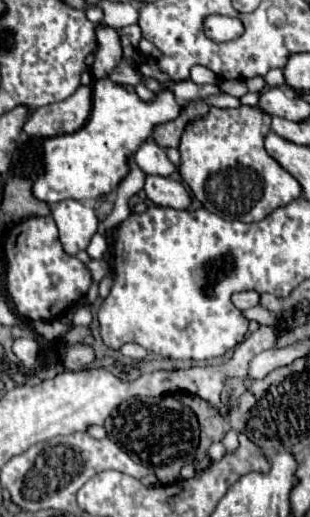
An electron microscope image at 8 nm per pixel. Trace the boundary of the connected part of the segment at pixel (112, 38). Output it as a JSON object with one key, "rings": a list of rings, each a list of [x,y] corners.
{"rings":[[[98,25],[96,39],[98,39],[98,51],[92,63],[92,77],[104,79],[122,61],[122,45],[118,33],[108,25]]]}

